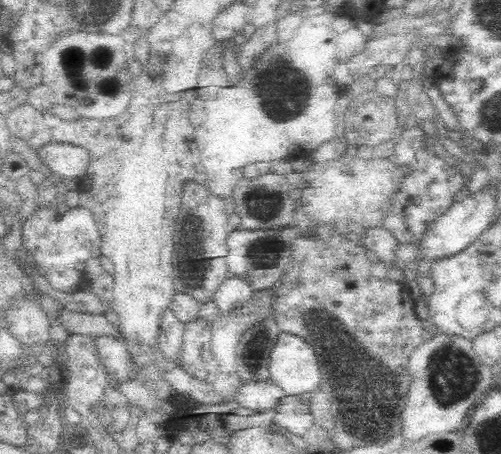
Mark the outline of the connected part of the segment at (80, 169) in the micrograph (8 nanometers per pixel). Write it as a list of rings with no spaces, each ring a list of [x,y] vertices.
[[[48,146],[40,151],[43,163],[52,168],[52,175],[58,175],[64,179],[82,180],[89,170],[90,156],[84,149],[74,146]]]

